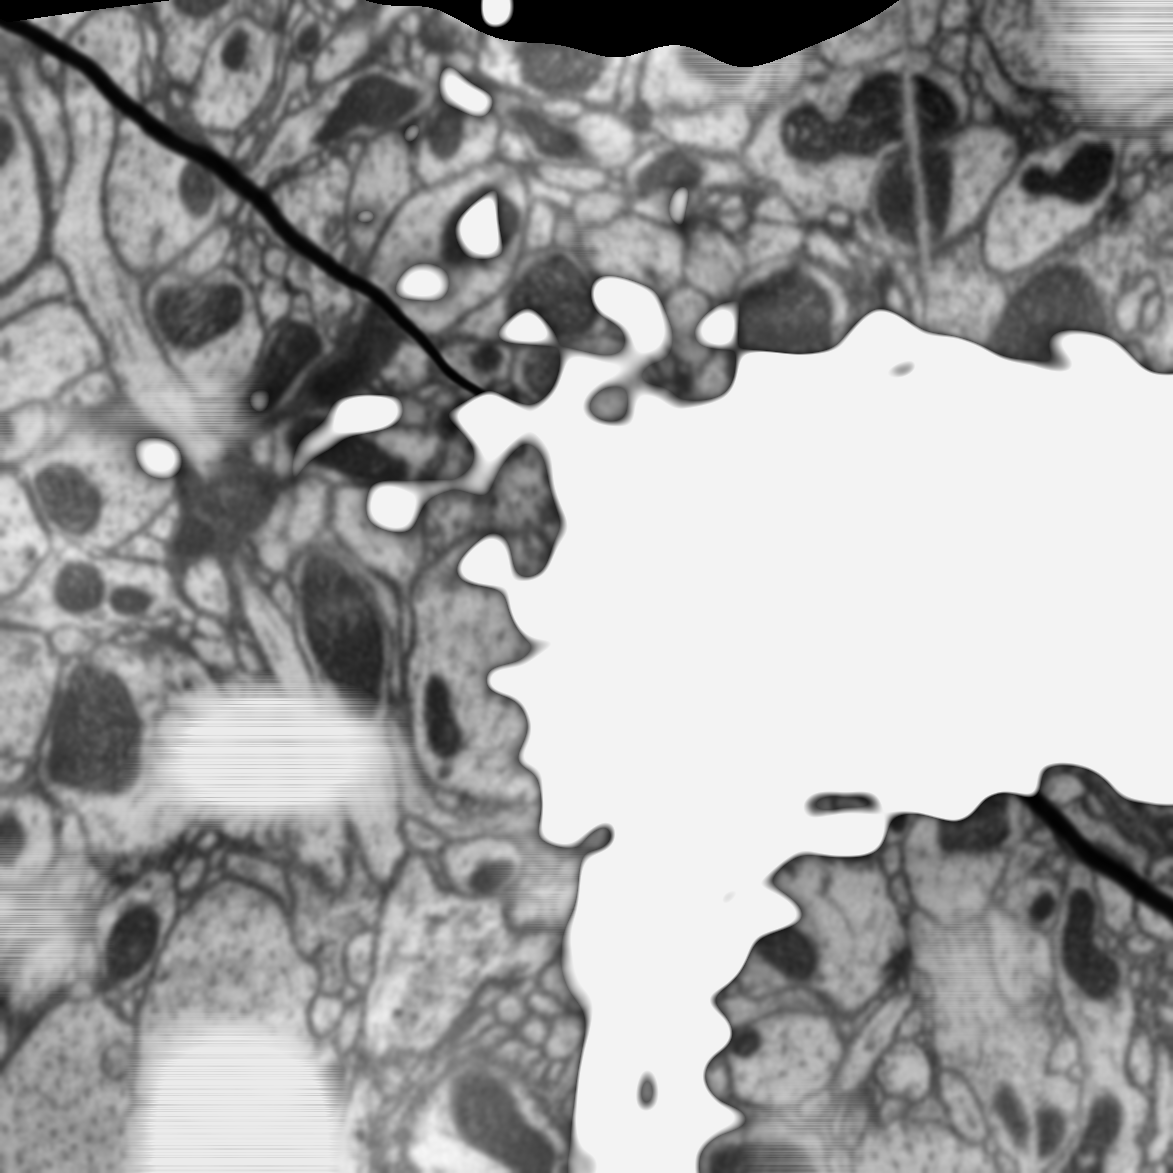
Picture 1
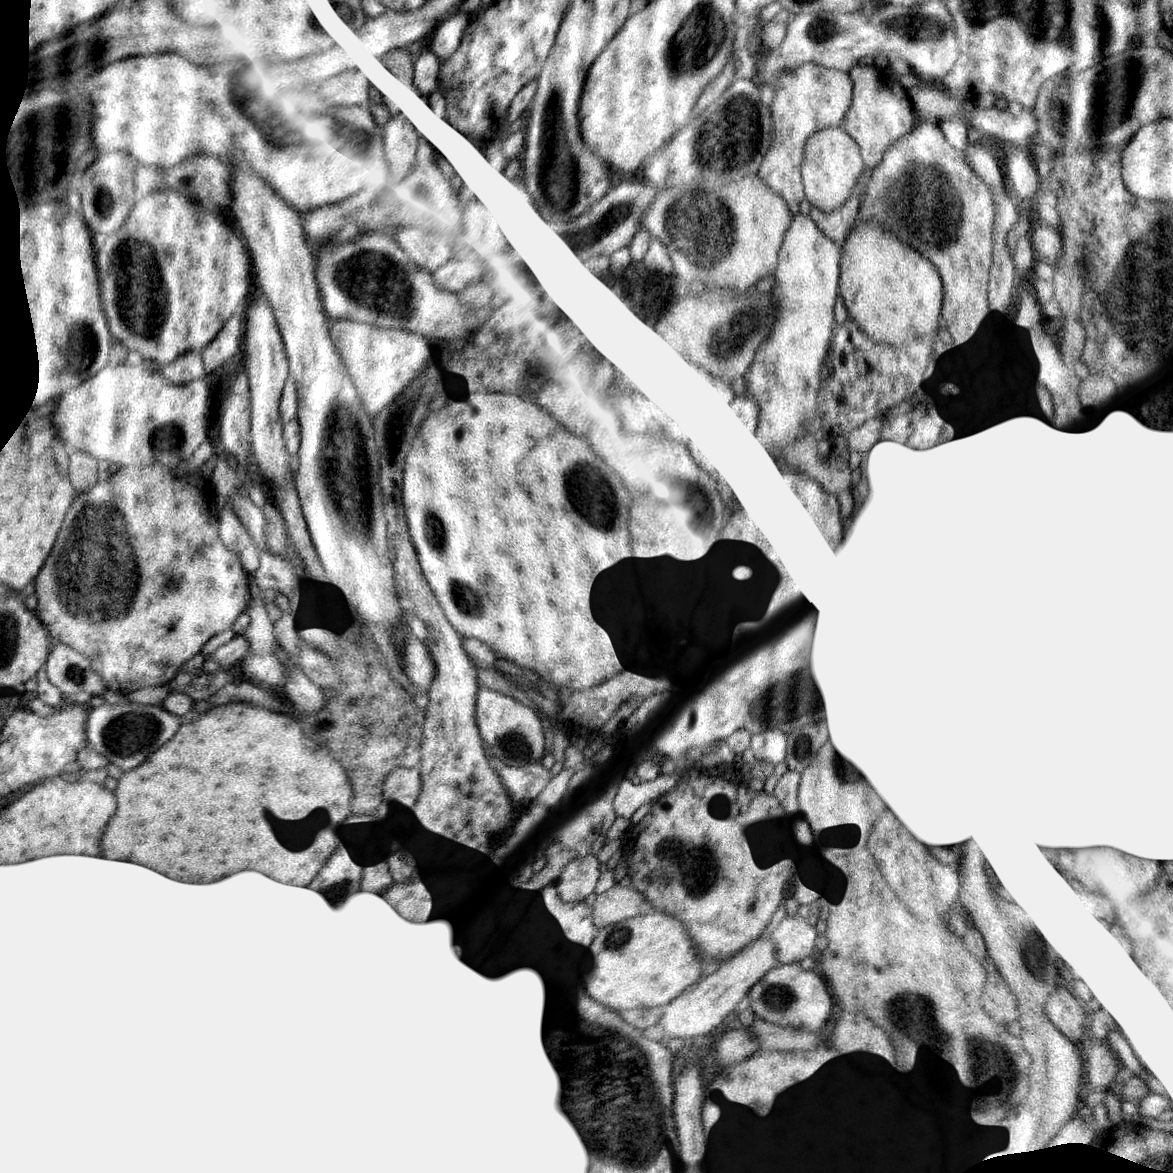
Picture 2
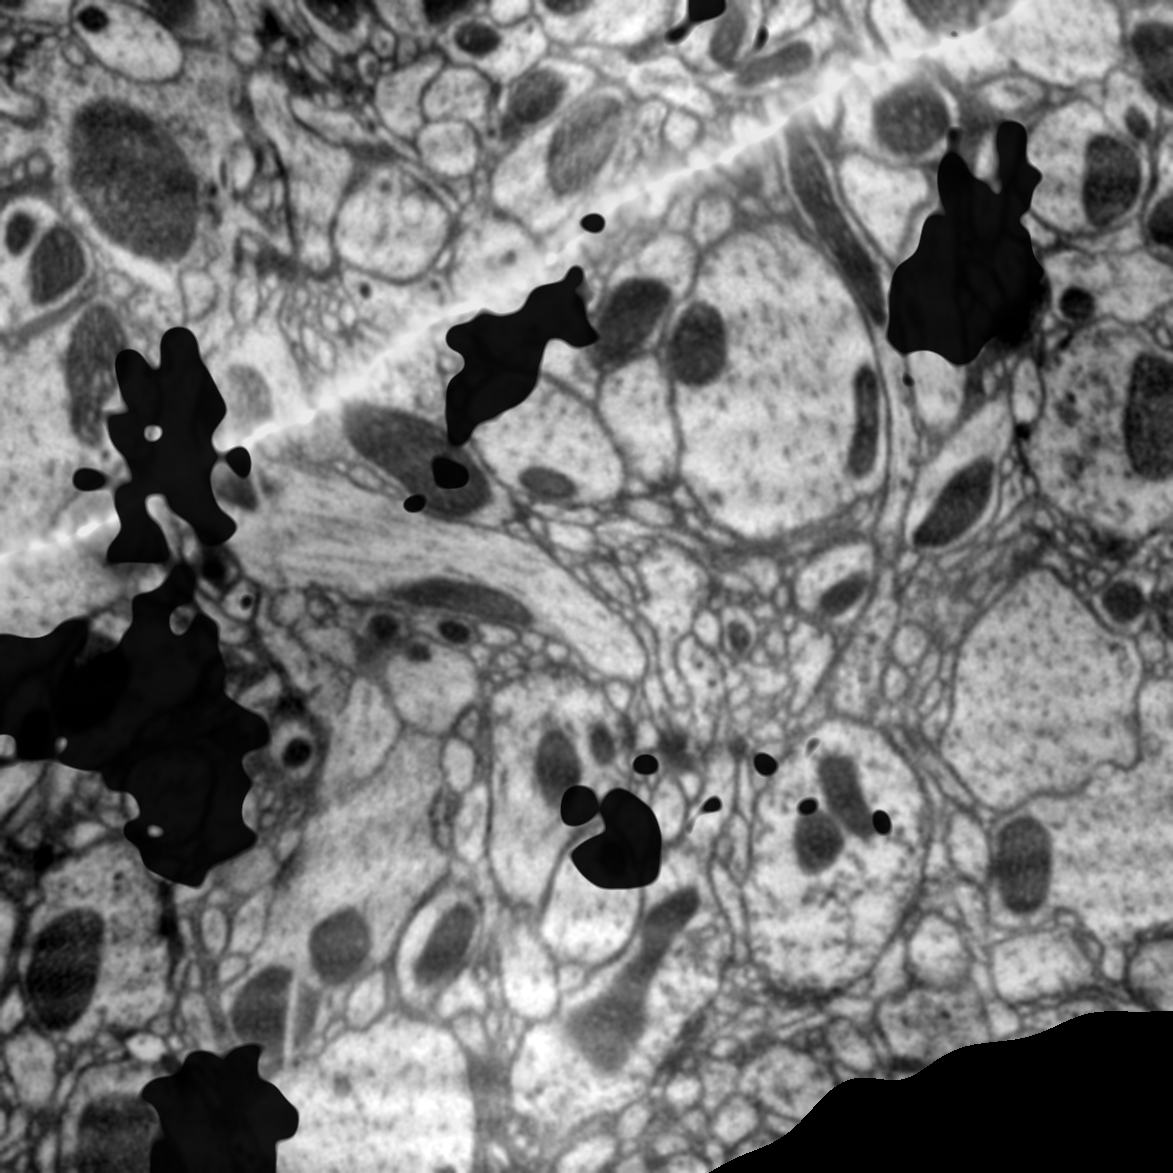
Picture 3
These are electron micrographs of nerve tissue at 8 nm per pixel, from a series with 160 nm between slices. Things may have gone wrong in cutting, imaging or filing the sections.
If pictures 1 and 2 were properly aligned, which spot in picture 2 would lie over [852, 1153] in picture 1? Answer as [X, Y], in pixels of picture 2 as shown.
[705, 1059]

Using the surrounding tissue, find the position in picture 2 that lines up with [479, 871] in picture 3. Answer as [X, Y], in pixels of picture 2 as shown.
[769, 961]

